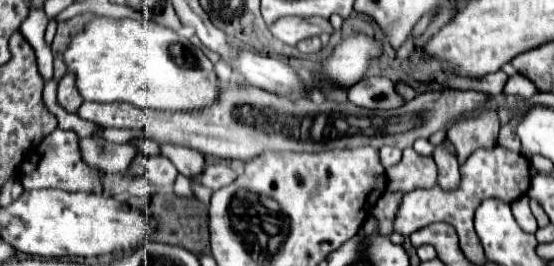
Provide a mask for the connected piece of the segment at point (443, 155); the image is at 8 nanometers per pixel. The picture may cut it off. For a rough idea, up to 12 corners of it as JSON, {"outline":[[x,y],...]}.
{"outline":[[445,142],[433,152],[439,168],[437,184],[453,190],[459,184],[459,164]]}

